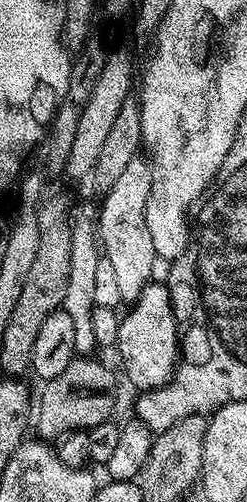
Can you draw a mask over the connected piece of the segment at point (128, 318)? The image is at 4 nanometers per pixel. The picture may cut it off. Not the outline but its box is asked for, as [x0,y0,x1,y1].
[117,281,181,393]

